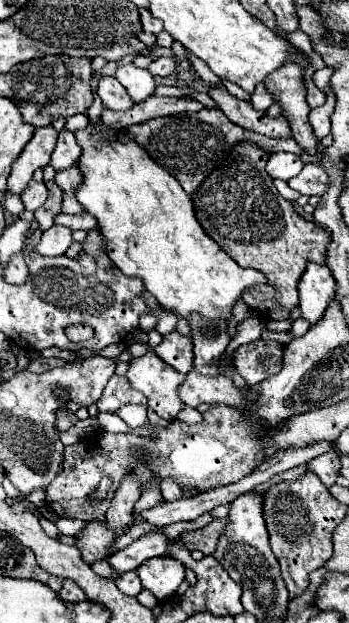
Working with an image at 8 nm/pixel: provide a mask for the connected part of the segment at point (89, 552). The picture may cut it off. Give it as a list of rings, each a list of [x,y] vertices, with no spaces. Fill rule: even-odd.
[[[88,522],[88,526],[78,534],[78,548],[82,552],[82,558],[92,564],[94,560],[108,558],[108,550],[112,540],[120,532],[112,532],[106,528],[106,522]]]

